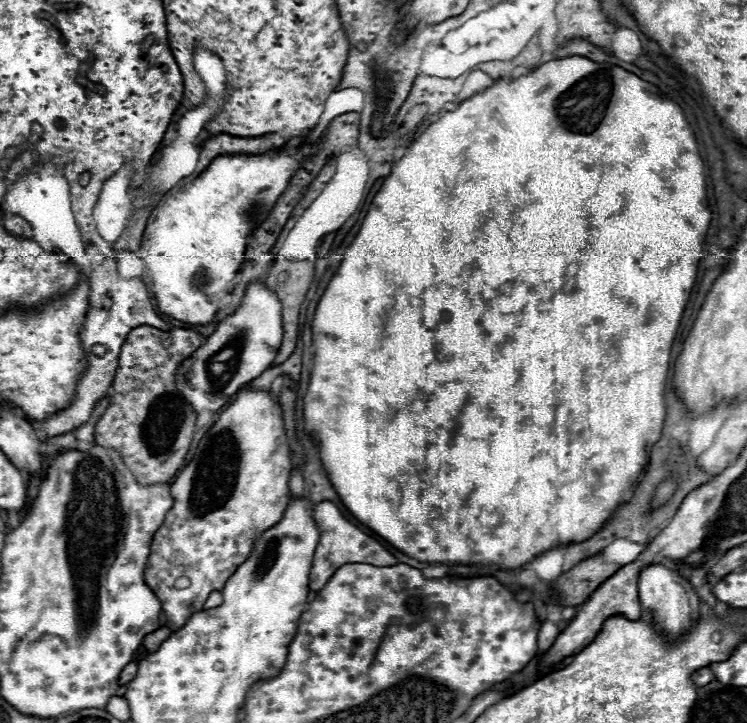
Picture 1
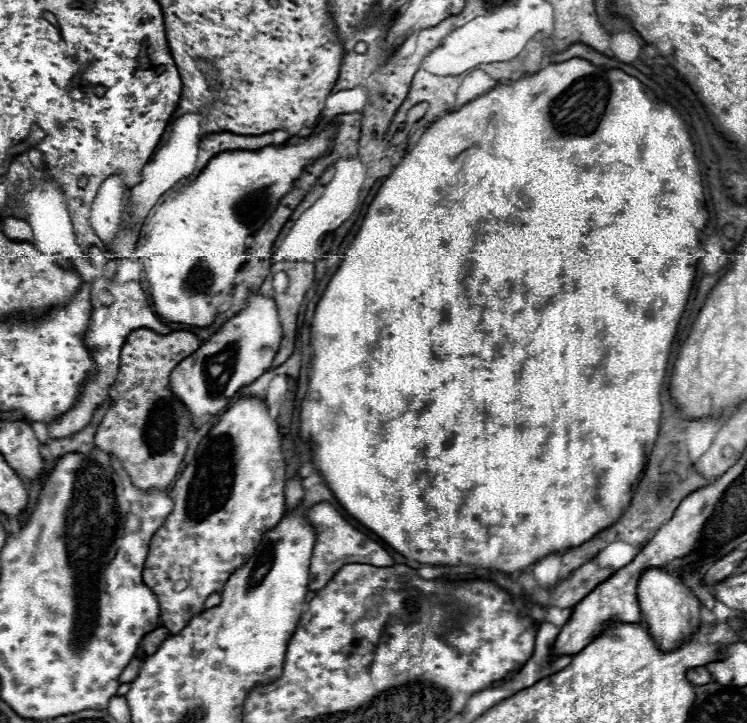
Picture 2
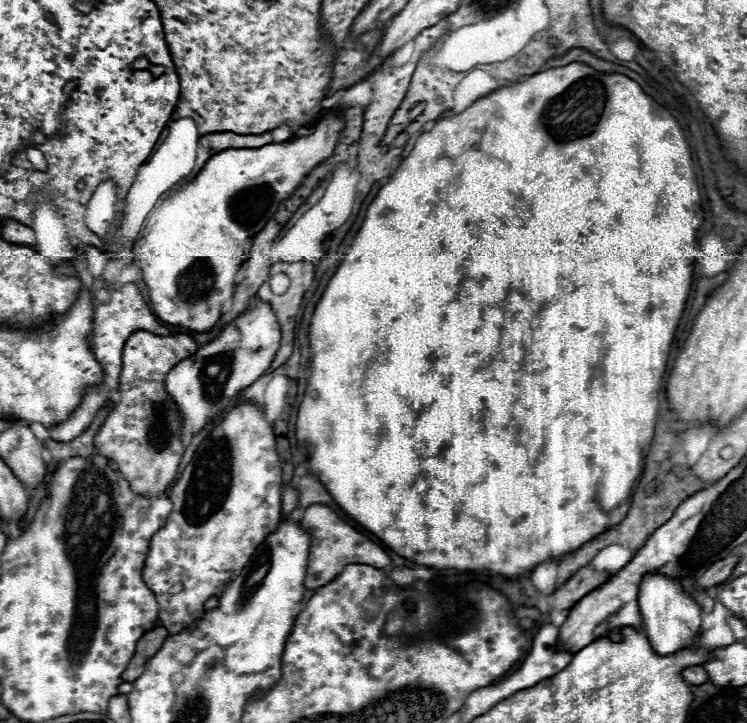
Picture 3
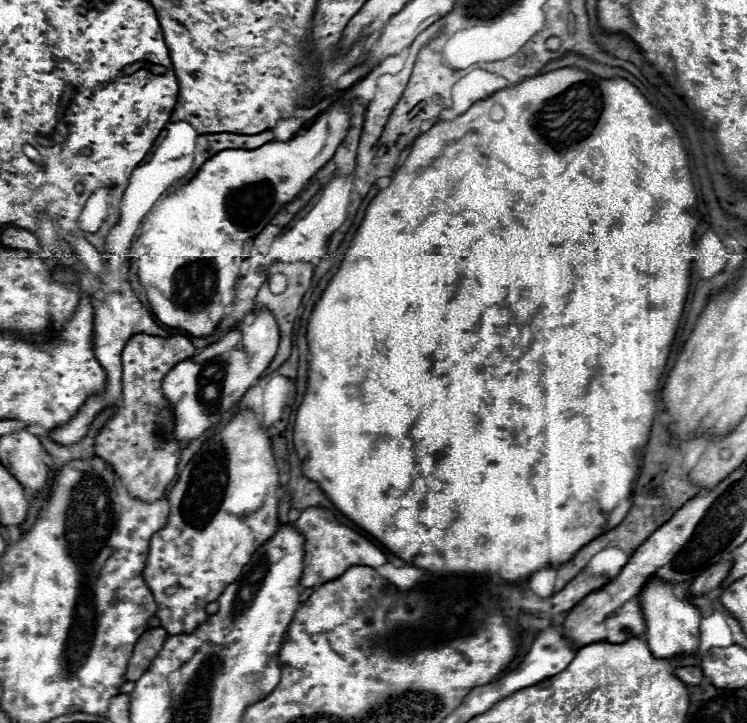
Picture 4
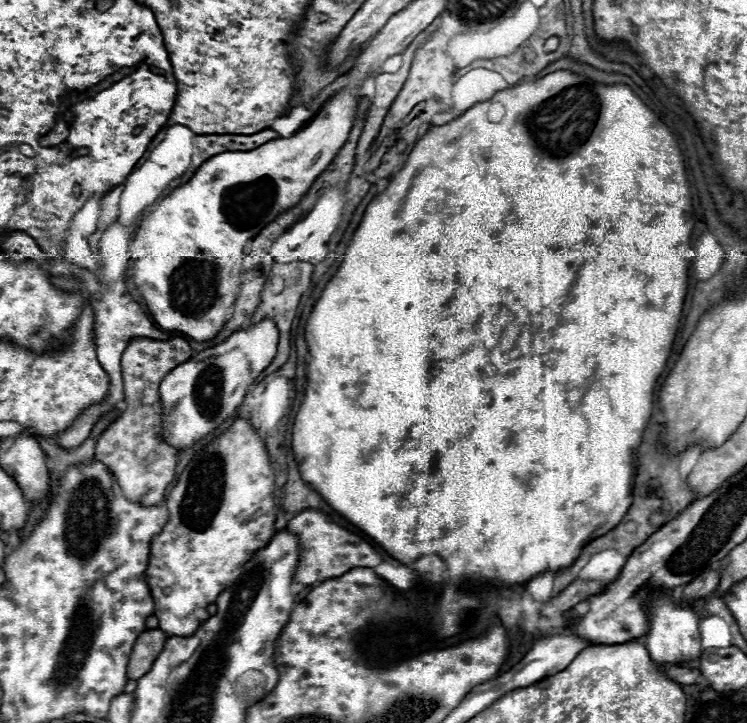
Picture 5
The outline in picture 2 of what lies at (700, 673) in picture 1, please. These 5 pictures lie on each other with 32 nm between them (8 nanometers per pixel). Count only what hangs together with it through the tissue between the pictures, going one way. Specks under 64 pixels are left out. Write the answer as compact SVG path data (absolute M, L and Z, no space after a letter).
M698 666L698 668L688 670L688 672L686 672L686 678L688 678L692 684L696 684L696 686L700 686L700 684L708 684L708 682L712 680L710 672L708 672L704 666Z

